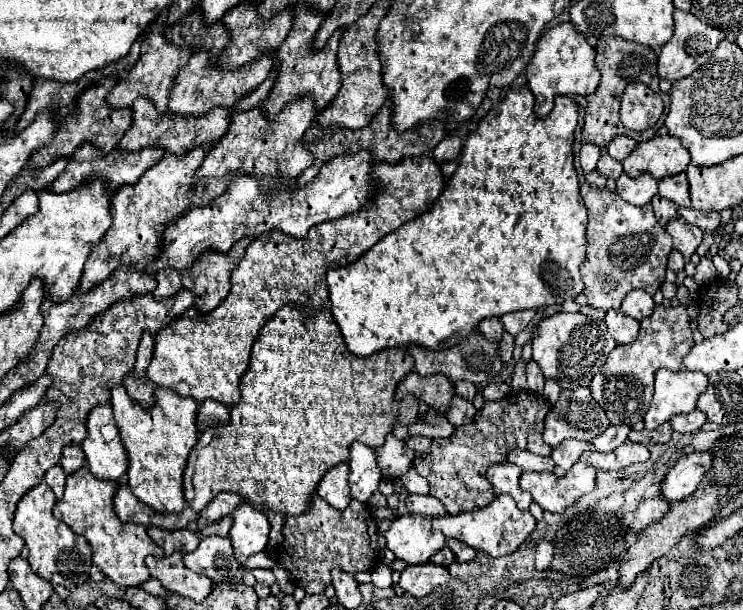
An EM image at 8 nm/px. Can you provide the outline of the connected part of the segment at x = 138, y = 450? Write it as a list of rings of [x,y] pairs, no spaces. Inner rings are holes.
[[[123,385],[111,389],[111,407],[115,423],[119,427],[121,441],[129,455],[129,487],[147,505],[165,511],[181,511],[187,507],[183,497],[183,471],[187,465],[189,451],[197,443],[197,409],[199,403],[189,397],[181,397],[173,389],[157,387],[155,405],[151,409],[141,407],[133,401]]]

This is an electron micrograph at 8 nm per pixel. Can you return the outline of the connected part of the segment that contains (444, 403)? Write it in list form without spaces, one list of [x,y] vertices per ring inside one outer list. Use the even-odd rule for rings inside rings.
[[[409,373],[395,391],[397,399],[403,399],[405,395],[413,395],[419,401],[423,401],[429,407],[437,407],[437,413],[445,413],[453,393],[453,385],[445,375],[433,375],[433,377],[419,377],[419,373]]]

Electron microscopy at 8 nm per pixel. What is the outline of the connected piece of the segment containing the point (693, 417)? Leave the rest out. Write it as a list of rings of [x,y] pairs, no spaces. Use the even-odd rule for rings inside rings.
[[[695,409],[693,413],[687,413],[687,415],[675,415],[669,423],[671,423],[673,431],[677,431],[677,433],[695,433],[703,427],[705,421],[707,421],[705,413]]]

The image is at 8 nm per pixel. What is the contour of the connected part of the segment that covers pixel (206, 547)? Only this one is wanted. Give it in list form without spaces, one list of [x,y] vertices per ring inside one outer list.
[[[217,535],[203,537],[199,547],[193,553],[187,553],[183,561],[187,569],[205,575],[215,583],[231,581],[239,569],[239,563],[233,557],[231,539]]]

